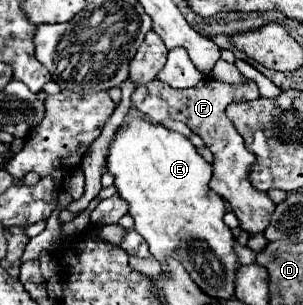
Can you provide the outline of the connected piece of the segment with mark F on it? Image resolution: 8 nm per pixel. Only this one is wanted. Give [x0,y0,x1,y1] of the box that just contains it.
[131,80,275,236]

